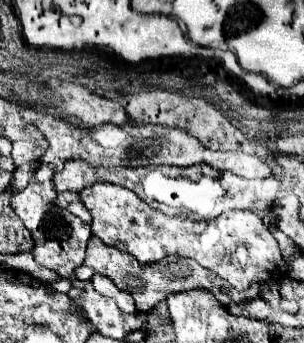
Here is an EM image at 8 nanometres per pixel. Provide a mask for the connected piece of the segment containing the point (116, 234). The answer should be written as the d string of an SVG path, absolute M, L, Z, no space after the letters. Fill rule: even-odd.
M109 182L85 188L79 198L93 216L93 234L105 244L133 254L139 262L159 262L167 256L193 258L203 268L225 278L235 290L245 290L251 282L279 282L287 276L287 264L277 240L263 220L249 210L225 212L211 222L189 222L157 212L135 192Z

